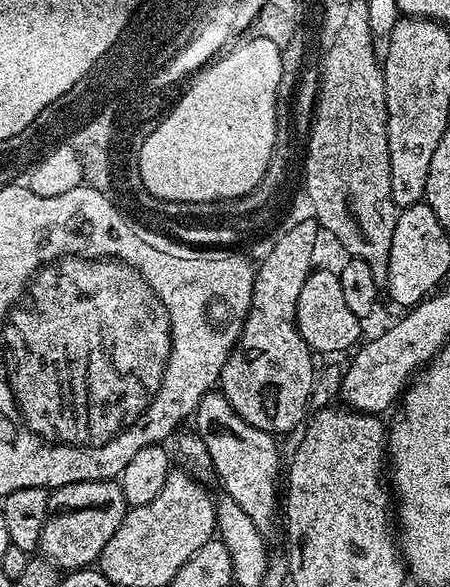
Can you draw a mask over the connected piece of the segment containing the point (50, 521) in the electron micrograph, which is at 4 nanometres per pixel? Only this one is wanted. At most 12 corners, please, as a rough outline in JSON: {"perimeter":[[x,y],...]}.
{"perimeter":[[115,480],[56,488],[38,551],[94,565],[128,511]]}

